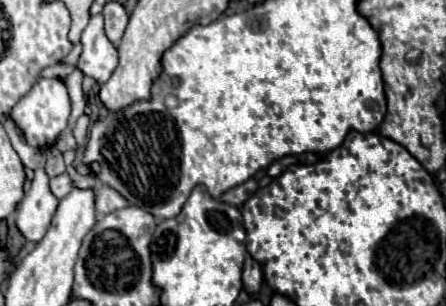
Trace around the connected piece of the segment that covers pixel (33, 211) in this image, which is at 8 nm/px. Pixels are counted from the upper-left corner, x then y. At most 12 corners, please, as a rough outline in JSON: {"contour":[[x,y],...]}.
{"contour":[[36,170],[16,226],[28,242],[40,242],[58,198],[44,170]]}

